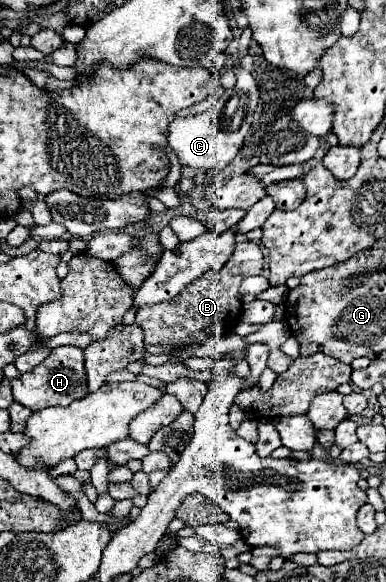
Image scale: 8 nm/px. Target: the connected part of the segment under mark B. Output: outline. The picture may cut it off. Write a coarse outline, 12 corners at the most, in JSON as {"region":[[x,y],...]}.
{"region":[[239,241],[171,301],[141,307],[145,345],[201,345],[241,317],[239,285],[263,253]]}

